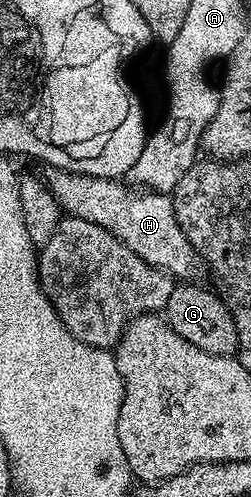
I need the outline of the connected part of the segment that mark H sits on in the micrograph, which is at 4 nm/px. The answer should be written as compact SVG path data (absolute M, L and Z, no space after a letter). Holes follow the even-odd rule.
M48 167L42 179L50 193L57 199L65 216L94 221L102 225L106 233L112 233L142 261L154 265L159 271L184 281L195 267L198 267L196 250L186 241L186 233L174 217L174 205L171 194L162 191L137 189L127 182L114 179L95 179L92 175L74 175L61 167ZM125 183L125 184L124 184Z

